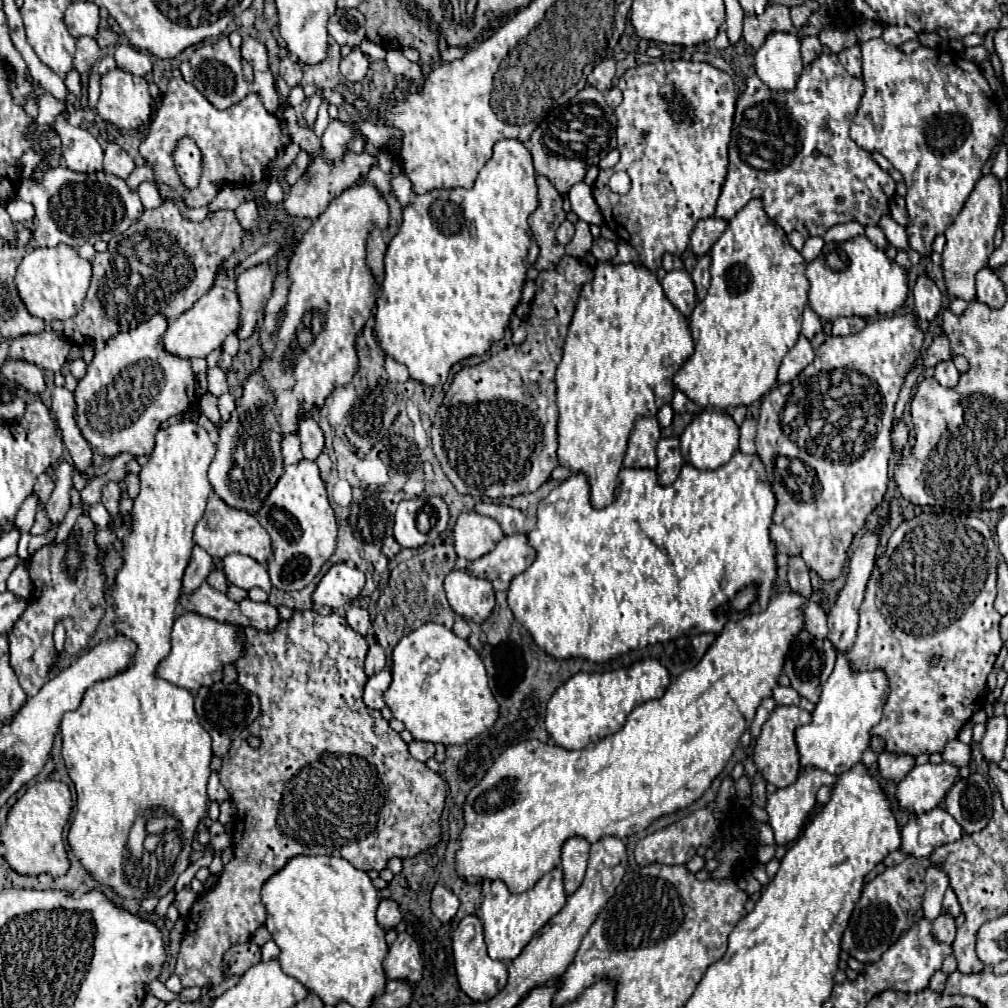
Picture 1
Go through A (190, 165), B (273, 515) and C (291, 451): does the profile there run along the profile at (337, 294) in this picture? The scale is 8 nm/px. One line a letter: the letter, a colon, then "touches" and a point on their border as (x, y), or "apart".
A: apart
B: touches (269, 491)
C: touches (281, 445)

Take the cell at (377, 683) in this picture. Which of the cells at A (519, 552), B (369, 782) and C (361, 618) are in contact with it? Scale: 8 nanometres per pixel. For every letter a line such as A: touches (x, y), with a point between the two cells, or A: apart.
A: apart
B: touches (363, 699)
C: apart

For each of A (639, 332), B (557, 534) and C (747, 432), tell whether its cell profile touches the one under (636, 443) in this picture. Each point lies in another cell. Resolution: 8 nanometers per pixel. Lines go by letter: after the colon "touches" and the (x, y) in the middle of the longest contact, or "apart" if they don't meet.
A: touches (629, 435)
B: touches (639, 468)
C: apart

